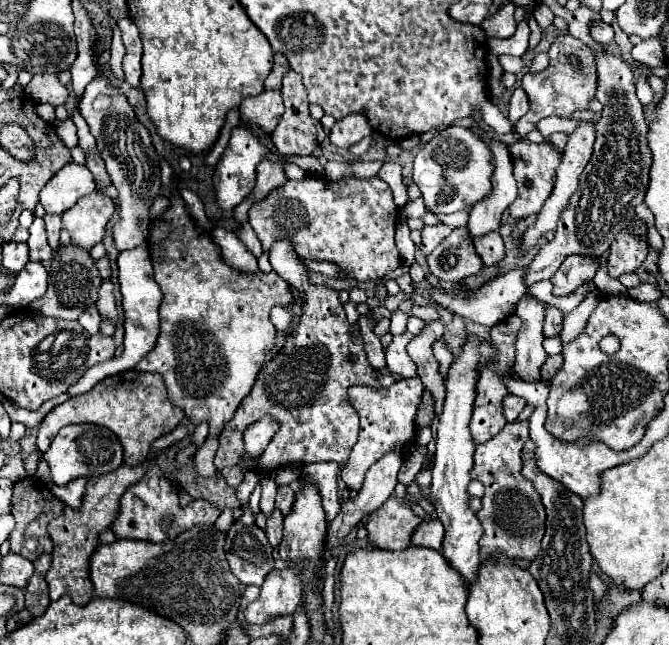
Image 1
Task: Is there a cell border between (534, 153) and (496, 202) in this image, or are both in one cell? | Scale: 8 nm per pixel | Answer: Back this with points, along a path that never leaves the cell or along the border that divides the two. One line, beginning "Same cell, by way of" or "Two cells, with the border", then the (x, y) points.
Two cells, with the border (509, 146), (509, 151), (513, 160), (514, 178), (516, 179), (518, 187), (518, 197), (512, 202), (512, 204), (510, 204), (509, 209)

